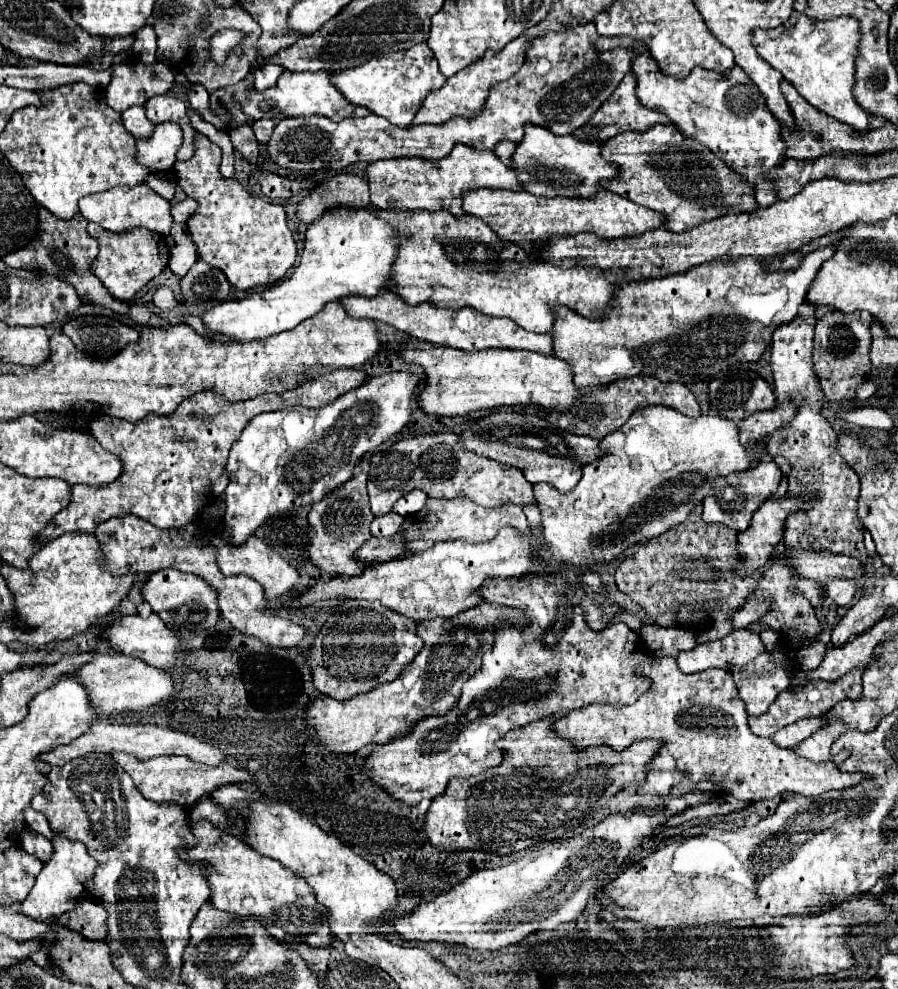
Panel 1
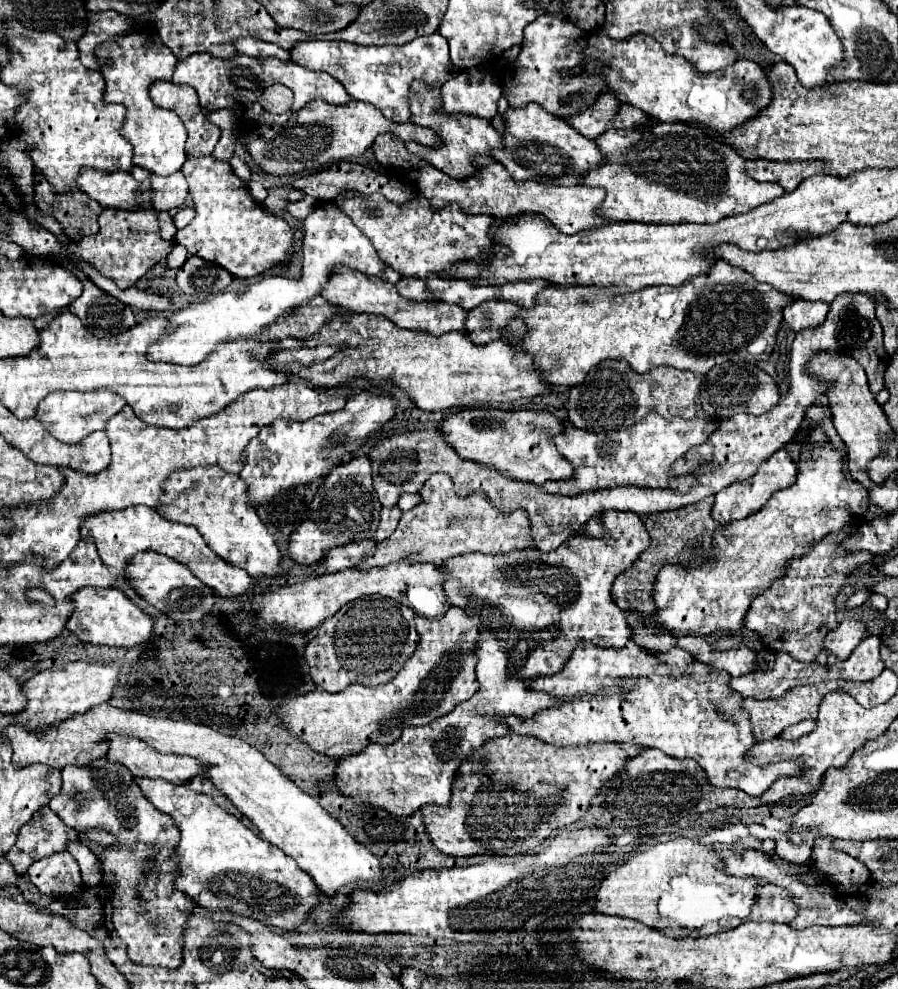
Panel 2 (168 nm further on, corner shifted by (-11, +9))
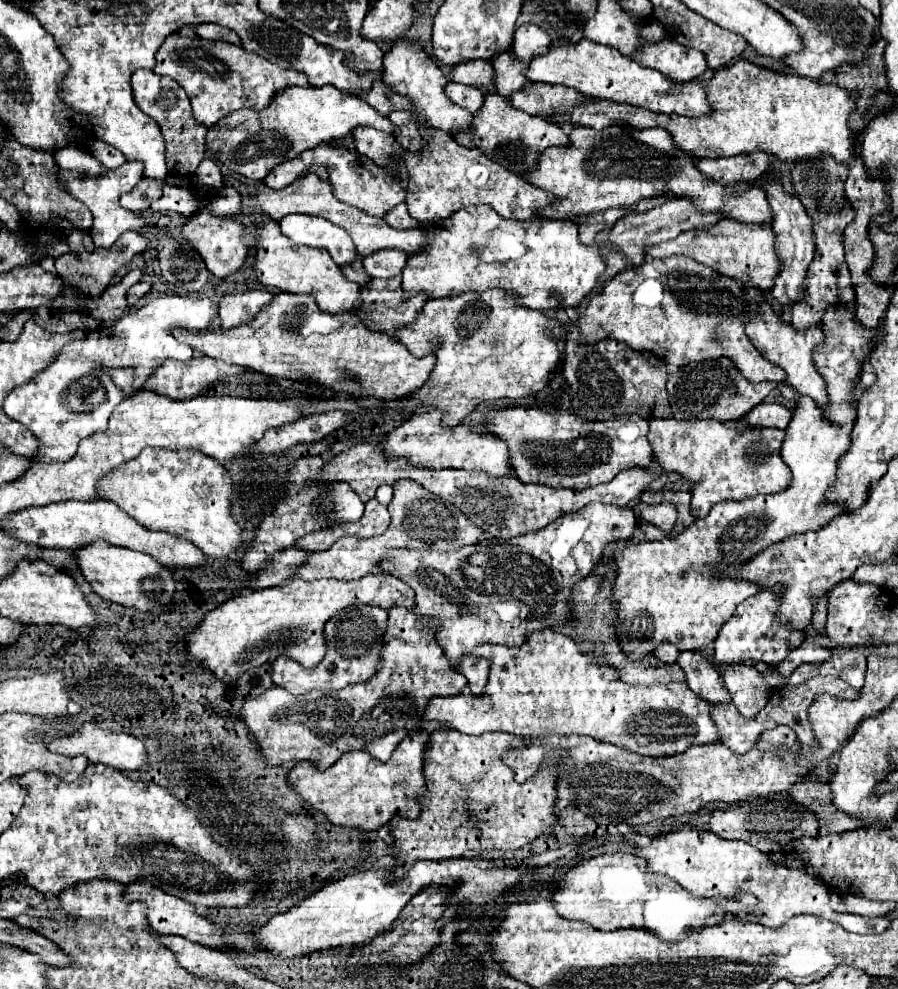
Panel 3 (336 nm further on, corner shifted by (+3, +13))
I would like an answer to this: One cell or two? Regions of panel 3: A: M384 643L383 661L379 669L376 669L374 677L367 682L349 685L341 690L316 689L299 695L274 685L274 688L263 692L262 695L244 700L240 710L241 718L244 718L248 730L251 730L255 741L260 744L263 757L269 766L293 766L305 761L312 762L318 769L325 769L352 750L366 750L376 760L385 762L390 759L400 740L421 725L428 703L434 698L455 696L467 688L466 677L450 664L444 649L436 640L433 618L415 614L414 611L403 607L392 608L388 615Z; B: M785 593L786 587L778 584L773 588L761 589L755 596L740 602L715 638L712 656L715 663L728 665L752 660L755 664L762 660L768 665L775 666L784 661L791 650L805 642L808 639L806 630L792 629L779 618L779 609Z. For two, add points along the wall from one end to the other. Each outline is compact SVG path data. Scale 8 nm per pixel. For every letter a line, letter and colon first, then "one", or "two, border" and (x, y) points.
A: one
B: one

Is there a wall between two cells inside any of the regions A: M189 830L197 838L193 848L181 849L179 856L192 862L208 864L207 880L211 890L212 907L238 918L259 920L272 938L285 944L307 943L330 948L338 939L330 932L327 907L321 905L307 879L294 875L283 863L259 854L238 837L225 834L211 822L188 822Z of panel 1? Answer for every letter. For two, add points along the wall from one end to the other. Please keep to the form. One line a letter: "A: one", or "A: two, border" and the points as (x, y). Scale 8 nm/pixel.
A: one

